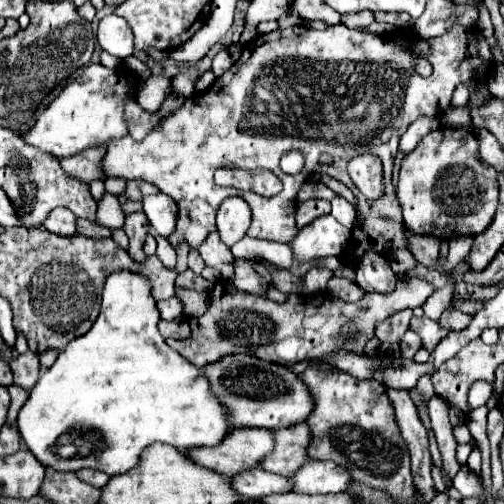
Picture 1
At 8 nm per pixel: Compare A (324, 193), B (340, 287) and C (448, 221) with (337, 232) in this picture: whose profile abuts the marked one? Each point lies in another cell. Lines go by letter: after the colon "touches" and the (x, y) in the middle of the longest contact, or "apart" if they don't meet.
A: apart
B: apart
C: apart

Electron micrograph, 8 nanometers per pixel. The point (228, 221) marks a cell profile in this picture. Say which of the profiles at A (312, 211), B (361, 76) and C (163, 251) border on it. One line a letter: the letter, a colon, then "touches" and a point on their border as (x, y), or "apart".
A: apart
B: touches (247, 205)
C: apart

